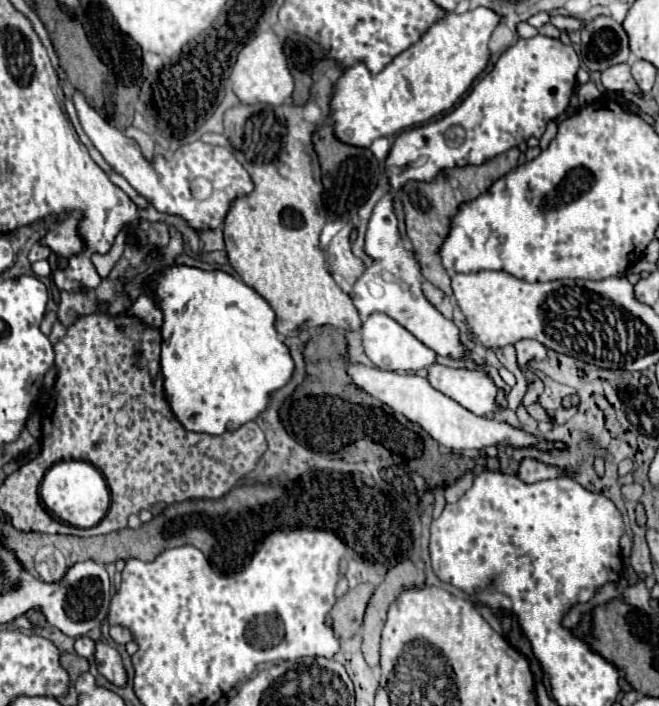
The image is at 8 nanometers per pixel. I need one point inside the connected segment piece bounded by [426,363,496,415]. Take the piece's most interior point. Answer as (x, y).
(466, 386)

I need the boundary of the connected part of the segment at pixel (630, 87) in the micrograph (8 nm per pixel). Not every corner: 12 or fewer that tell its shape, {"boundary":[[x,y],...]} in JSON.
{"boundary":[[630,65],[604,69],[602,85],[606,91],[638,93]]}

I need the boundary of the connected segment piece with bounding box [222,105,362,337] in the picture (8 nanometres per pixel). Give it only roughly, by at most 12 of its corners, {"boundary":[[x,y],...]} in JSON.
{"boundary":[[296,105],[224,113],[254,191],[226,255],[276,331],[358,331],[326,269],[314,123]]}

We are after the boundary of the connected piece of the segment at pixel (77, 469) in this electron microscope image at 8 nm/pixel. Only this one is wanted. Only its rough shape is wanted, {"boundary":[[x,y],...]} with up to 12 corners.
{"boundary":[[60,461],[39,489],[45,507],[80,528],[110,505],[100,471]]}

